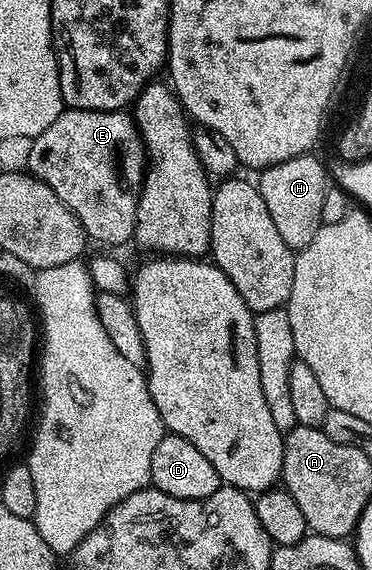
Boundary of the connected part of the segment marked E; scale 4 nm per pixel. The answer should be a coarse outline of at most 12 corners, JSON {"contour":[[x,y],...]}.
{"contour":[[68,107],[27,174],[85,236],[133,238],[146,156],[135,118]]}

